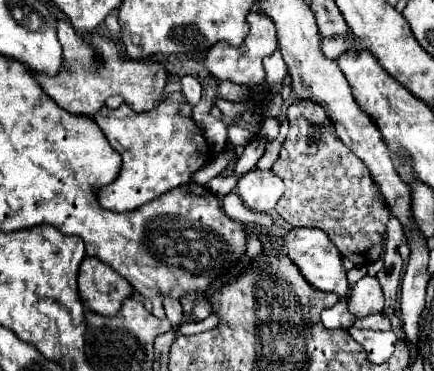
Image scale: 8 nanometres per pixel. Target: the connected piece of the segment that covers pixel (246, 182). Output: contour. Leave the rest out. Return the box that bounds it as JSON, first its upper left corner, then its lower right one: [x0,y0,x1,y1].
[238,169,284,213]

